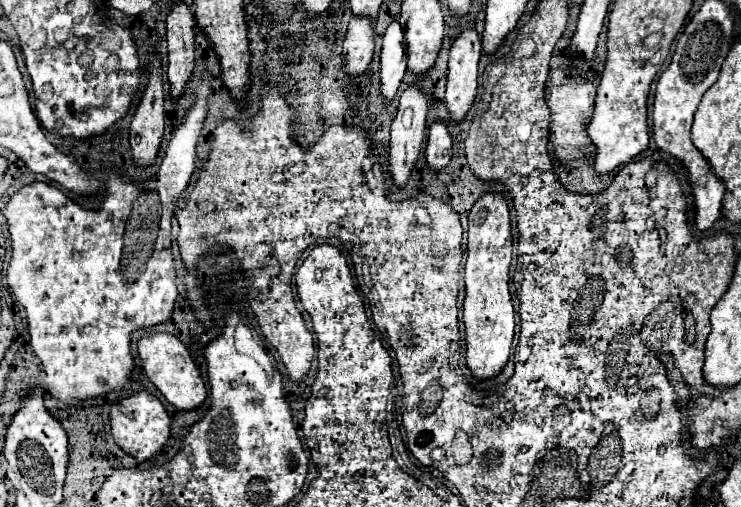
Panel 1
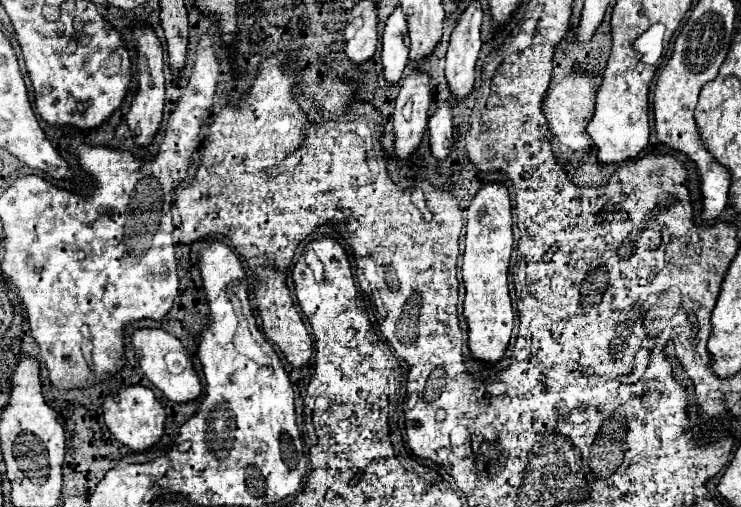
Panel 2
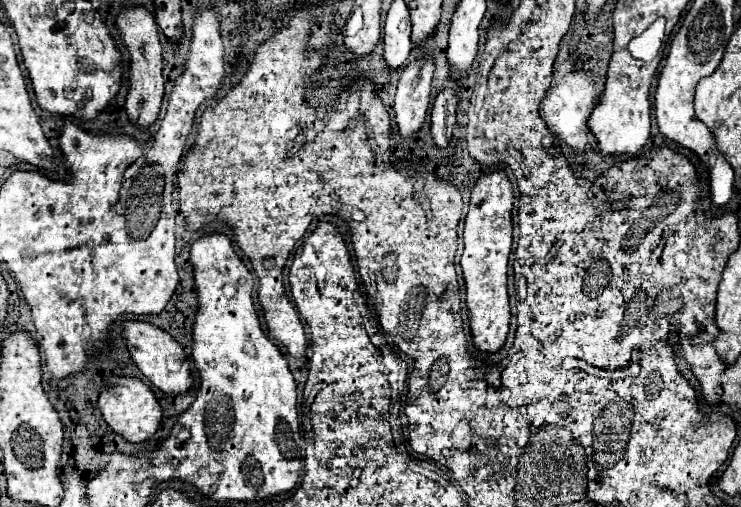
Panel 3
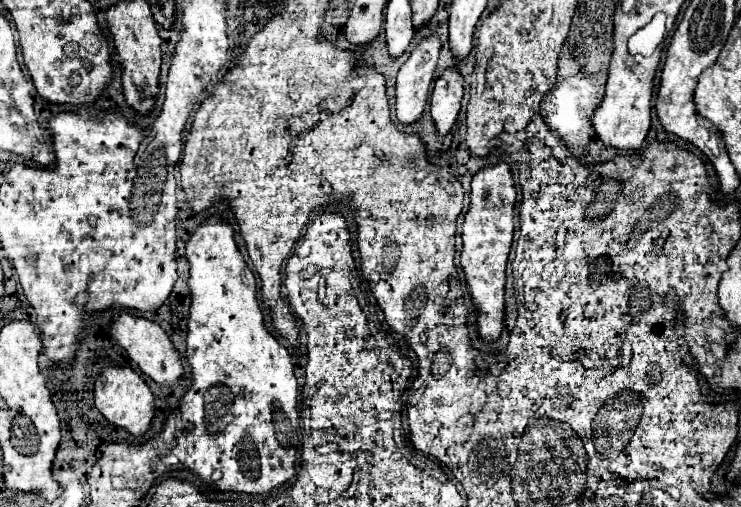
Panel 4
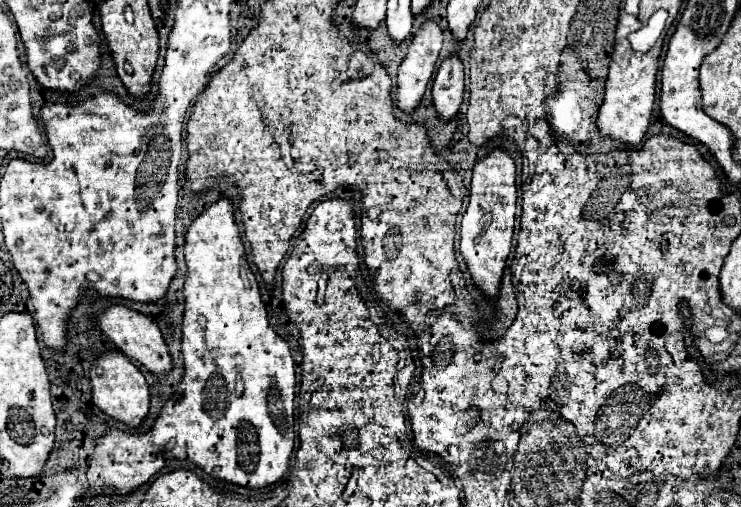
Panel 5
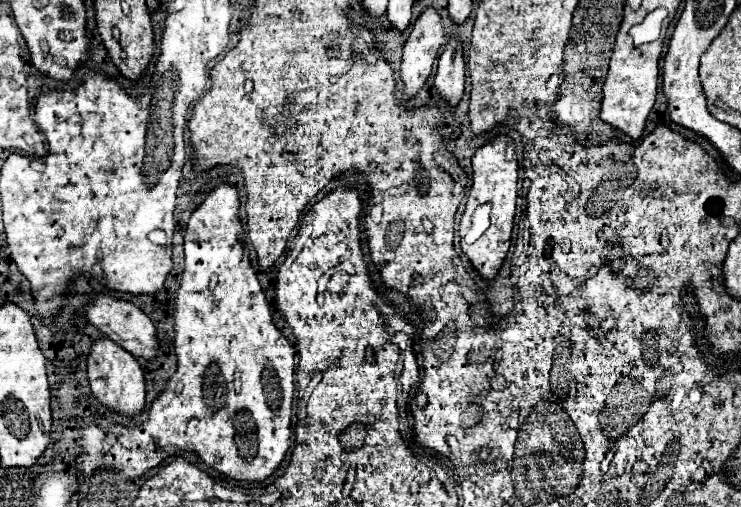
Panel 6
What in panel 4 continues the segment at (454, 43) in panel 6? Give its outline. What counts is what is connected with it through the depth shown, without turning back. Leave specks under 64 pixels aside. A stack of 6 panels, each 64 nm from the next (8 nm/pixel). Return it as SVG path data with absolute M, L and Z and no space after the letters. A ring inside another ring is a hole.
M454 68L446 70L436 80L432 100L430 100L430 114L440 136L446 136L456 122L460 100L462 100L462 90L464 90L462 76Z

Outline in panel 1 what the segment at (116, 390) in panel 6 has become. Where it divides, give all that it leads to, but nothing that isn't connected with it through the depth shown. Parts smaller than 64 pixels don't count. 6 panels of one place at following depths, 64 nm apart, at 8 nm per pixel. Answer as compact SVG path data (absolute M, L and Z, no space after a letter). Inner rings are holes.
M138 392L126 400L120 400L118 404L112 404L110 420L114 442L138 462L148 462L158 456L170 438L170 416L162 402L148 392Z

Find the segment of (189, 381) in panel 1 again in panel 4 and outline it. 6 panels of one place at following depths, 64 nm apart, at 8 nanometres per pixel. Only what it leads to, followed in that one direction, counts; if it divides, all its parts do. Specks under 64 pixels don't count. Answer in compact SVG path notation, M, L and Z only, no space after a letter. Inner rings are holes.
M120 314L110 328L110 334L118 340L118 344L128 352L130 360L134 360L138 364L138 368L150 376L154 382L162 384L162 386L176 386L182 378L184 378L184 368L182 368L182 360L178 350L174 348L172 340L168 338L168 334L154 322L140 318L140 316L132 316L132 314Z

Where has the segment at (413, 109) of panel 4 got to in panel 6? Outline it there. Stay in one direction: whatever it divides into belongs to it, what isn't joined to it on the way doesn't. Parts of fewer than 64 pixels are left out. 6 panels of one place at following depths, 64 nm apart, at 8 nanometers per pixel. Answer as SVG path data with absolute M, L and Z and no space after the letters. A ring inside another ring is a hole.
M426 8L412 32L406 40L402 64L400 64L400 80L404 82L404 98L412 100L432 72L432 64L438 58L438 50L444 44L444 30L440 16L434 8Z

